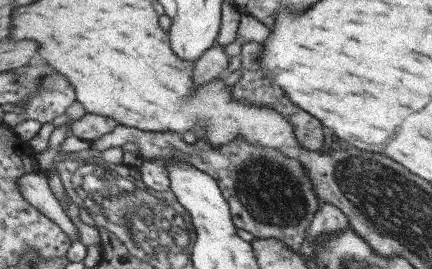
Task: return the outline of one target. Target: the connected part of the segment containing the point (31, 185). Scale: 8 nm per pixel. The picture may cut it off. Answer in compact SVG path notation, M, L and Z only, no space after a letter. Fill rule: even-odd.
M35 172L20 177L18 186L28 202L40 209L41 213L44 213L49 219L58 223L63 231L69 235L69 239L72 241L80 239L73 221L69 219L69 215L65 213L65 208L53 193L45 172Z

